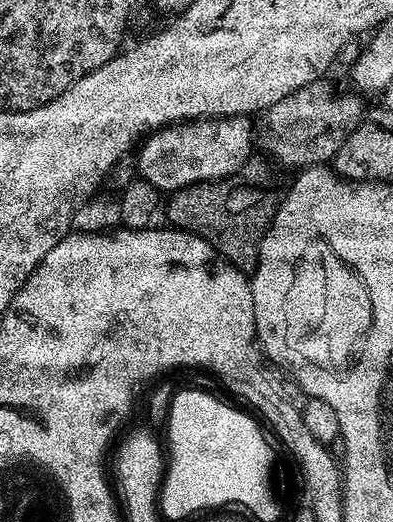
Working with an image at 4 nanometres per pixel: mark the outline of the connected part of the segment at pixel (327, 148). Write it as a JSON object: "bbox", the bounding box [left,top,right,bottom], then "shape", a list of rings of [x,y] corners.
{"bbox":[256,79,363,171],"shape":[[[323,79],[308,83],[308,87],[300,87],[300,91],[292,91],[280,103],[272,103],[272,107],[262,110],[258,125],[256,121],[256,145],[275,166],[301,171],[312,165],[326,165],[362,120],[363,98],[353,92],[337,93],[328,82]]]}

